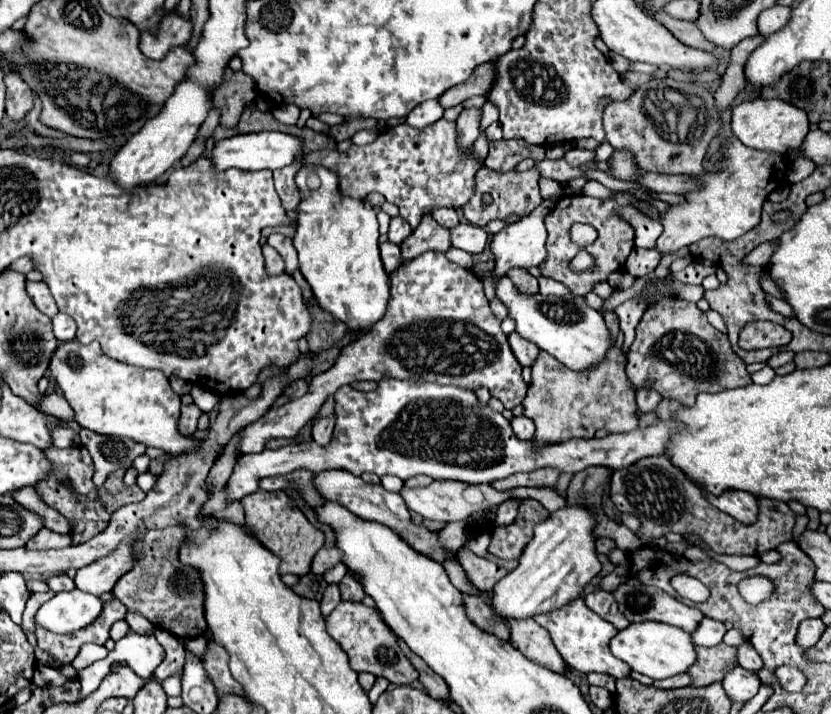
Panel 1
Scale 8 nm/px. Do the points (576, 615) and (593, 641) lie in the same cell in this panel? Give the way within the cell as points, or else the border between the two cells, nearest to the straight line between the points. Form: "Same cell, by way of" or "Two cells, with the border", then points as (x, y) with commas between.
Same cell, by way of (588, 636)

